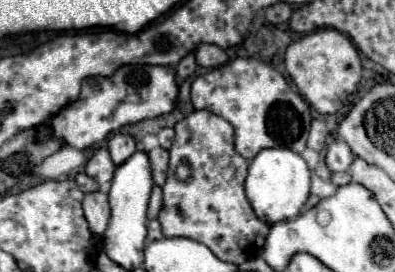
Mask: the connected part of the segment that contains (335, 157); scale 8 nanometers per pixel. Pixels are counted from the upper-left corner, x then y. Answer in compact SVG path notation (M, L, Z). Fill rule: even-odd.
M335 139L333 143L327 145L325 163L327 163L329 171L347 171L353 159L355 159L355 155L351 157L351 149L347 147L347 143L343 139Z

